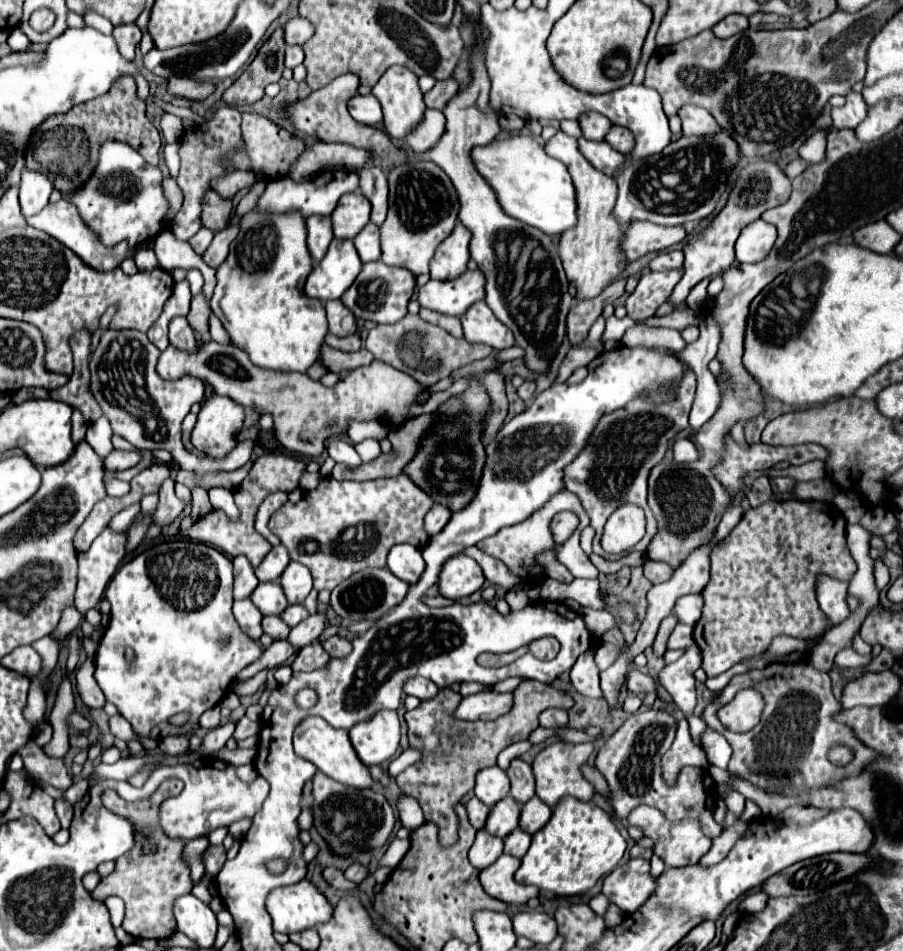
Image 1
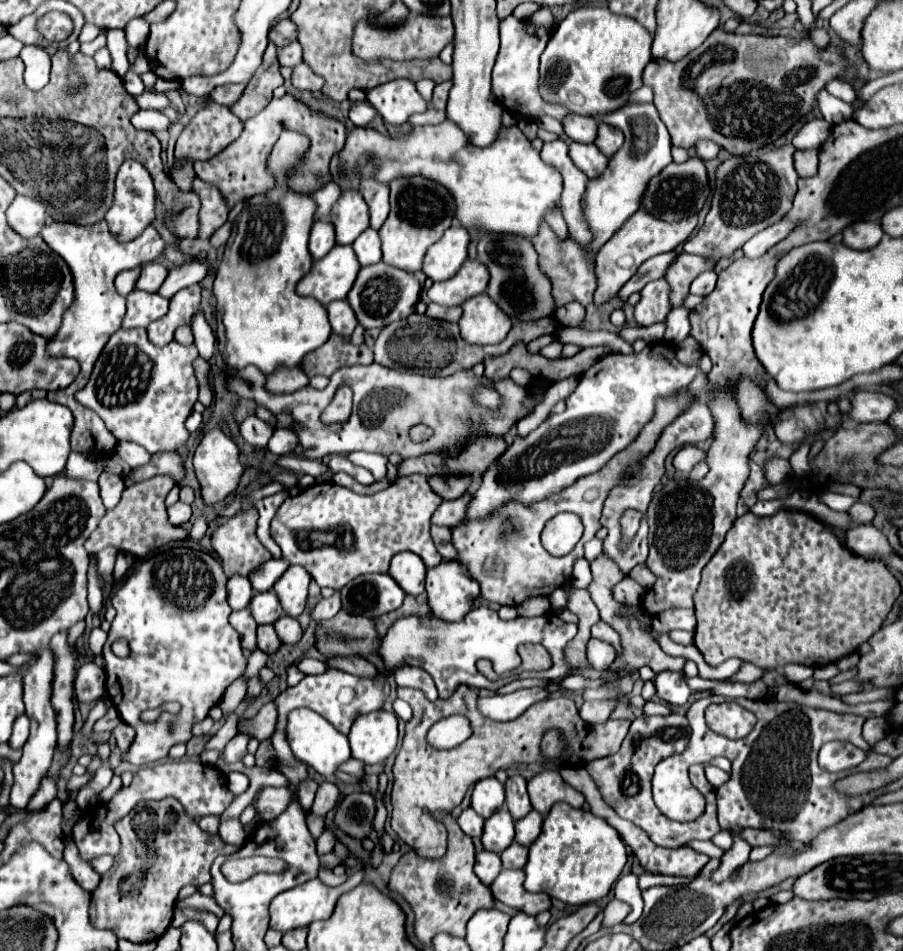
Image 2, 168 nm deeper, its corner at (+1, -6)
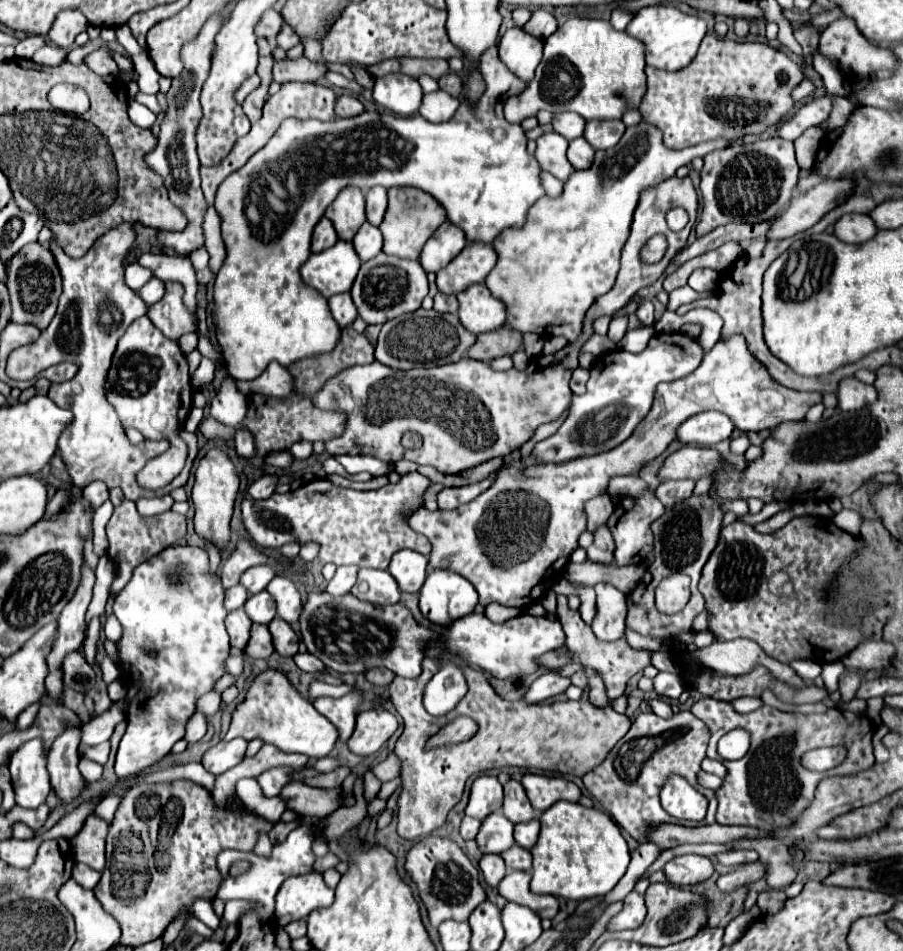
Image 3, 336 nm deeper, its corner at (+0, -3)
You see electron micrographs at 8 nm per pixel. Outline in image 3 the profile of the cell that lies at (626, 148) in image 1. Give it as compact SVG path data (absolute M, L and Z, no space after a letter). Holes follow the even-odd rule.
M621 119L613 121L587 121L585 139L593 149L609 149L619 143L625 133L625 125Z

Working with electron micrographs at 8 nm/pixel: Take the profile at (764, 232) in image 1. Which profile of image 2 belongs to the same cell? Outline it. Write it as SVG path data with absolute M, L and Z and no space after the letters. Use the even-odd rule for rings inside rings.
M782 218L780 222L768 226L766 230L758 232L756 236L752 236L752 238L742 246L742 250L744 250L744 254L746 254L748 258L758 258L758 256L766 254L772 246L776 246L780 240L784 240L796 226L798 226L798 224L794 224L790 218Z

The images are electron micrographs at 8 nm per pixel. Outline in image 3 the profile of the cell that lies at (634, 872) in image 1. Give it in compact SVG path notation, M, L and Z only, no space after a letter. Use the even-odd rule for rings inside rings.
M633 889L633 891L625 897L625 901L623 901L623 911L609 921L607 929L609 929L609 931L635 929L635 927L639 927L639 925L643 923L645 913L647 913L647 909L645 909L645 899L643 899L641 893L637 893L637 891Z

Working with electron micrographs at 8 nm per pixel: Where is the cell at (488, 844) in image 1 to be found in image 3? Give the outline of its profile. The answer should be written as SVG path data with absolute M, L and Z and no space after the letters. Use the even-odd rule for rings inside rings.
M483 855L479 861L479 869L483 871L487 885L491 887L497 887L499 881L505 877L505 863L501 855Z

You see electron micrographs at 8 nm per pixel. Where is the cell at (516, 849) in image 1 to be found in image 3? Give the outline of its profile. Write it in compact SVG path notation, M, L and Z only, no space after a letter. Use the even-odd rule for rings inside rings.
M513 845L511 849L507 849L505 853L501 853L501 857L505 859L507 871L513 871L513 869L531 871L531 853L519 845Z

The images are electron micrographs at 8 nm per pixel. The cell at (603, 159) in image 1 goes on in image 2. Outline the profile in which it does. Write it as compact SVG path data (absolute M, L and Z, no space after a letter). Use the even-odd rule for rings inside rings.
M572 142L570 144L570 158L588 178L600 176L604 172L604 166L608 166L608 158L594 144Z

